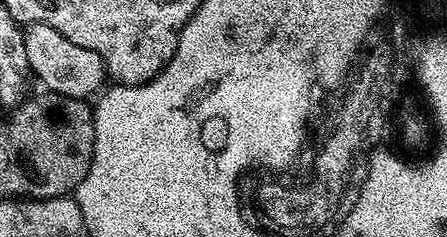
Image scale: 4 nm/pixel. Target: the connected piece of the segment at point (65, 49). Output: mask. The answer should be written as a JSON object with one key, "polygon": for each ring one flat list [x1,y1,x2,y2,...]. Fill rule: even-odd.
{"polygon":[[44,23,27,24,22,38,30,72,46,84,43,86,49,92,65,97,90,99,90,96,93,98,103,88,102,80,105,82,108,74,106,64,102,62,100,55,96,55,96,51,88,51,88,47,76,47,76,43,72,43,72,39,64,39,64,35,56,31,56,27,48,27]]}

